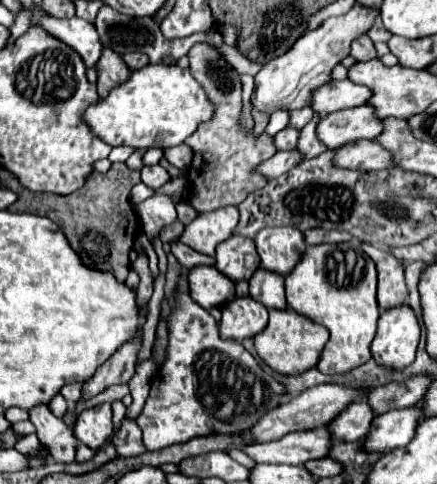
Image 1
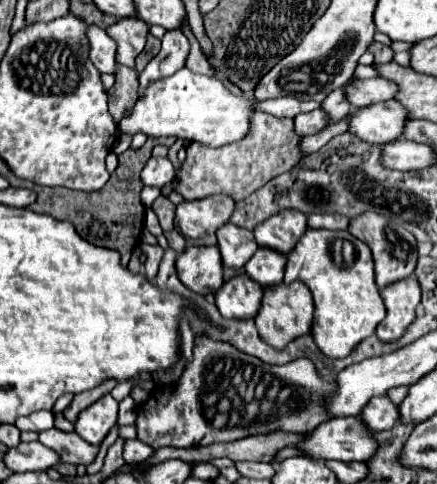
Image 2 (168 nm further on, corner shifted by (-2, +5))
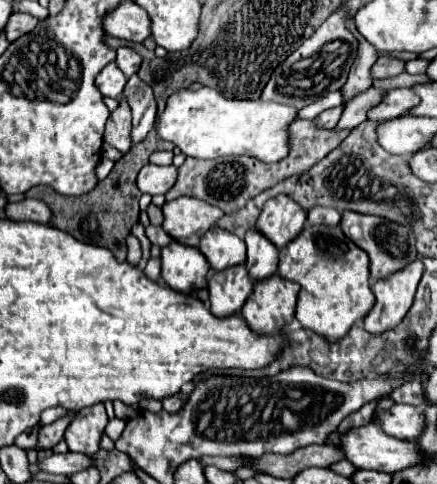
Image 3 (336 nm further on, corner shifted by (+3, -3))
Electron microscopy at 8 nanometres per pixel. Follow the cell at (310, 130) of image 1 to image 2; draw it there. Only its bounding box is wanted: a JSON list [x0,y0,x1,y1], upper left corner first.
[320,88,350,124]

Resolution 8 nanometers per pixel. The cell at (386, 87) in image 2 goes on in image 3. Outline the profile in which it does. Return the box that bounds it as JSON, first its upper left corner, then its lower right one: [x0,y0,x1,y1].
[369,88,419,122]

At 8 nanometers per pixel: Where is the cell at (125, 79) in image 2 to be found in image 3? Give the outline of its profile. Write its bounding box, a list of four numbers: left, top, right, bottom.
[103,98,133,154]

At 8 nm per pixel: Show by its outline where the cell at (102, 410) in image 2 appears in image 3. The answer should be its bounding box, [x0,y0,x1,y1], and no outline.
[65,404,107,456]

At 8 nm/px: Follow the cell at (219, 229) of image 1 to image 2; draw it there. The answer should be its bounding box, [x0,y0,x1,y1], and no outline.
[176,194,234,246]

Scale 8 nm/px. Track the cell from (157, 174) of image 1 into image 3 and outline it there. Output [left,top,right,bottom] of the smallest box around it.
[137,164,177,194]

